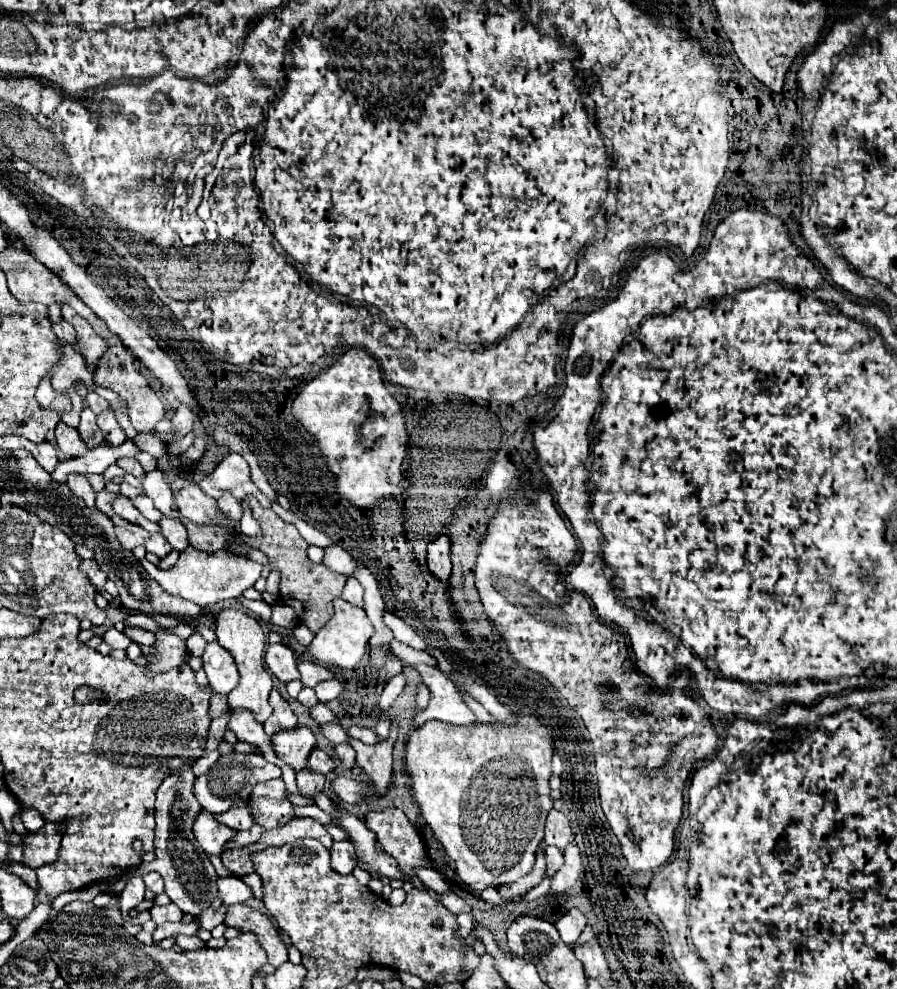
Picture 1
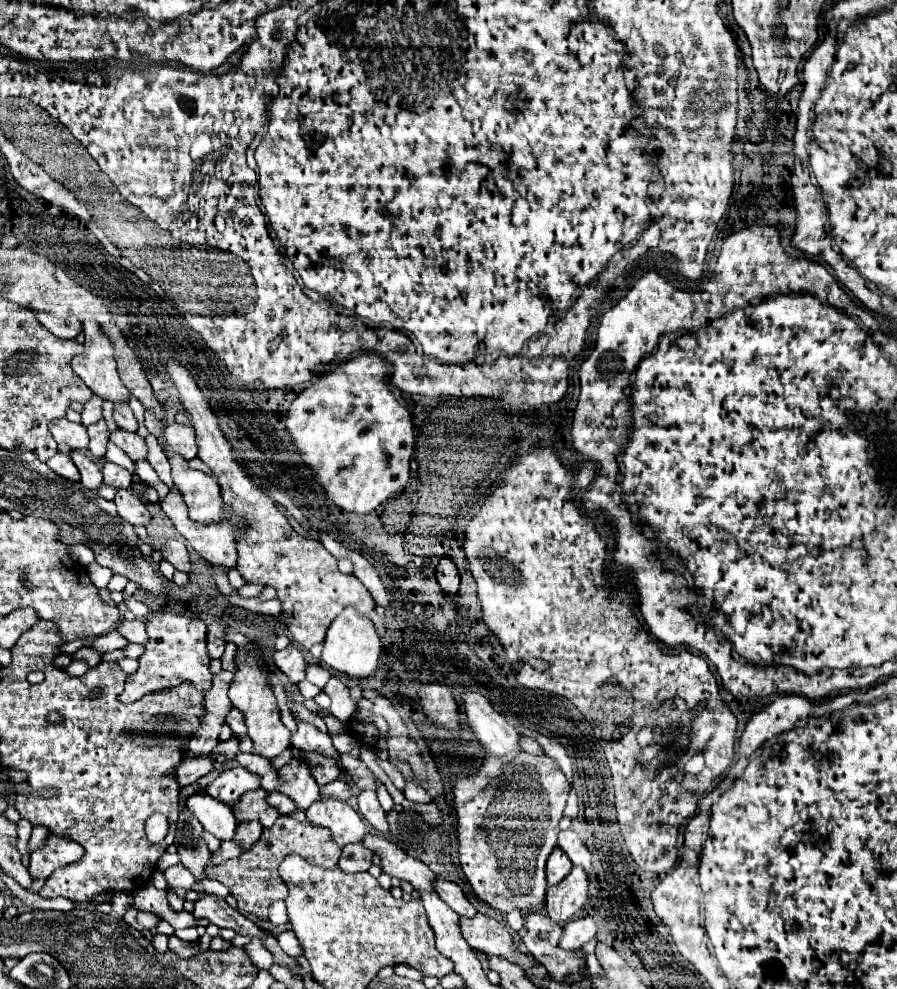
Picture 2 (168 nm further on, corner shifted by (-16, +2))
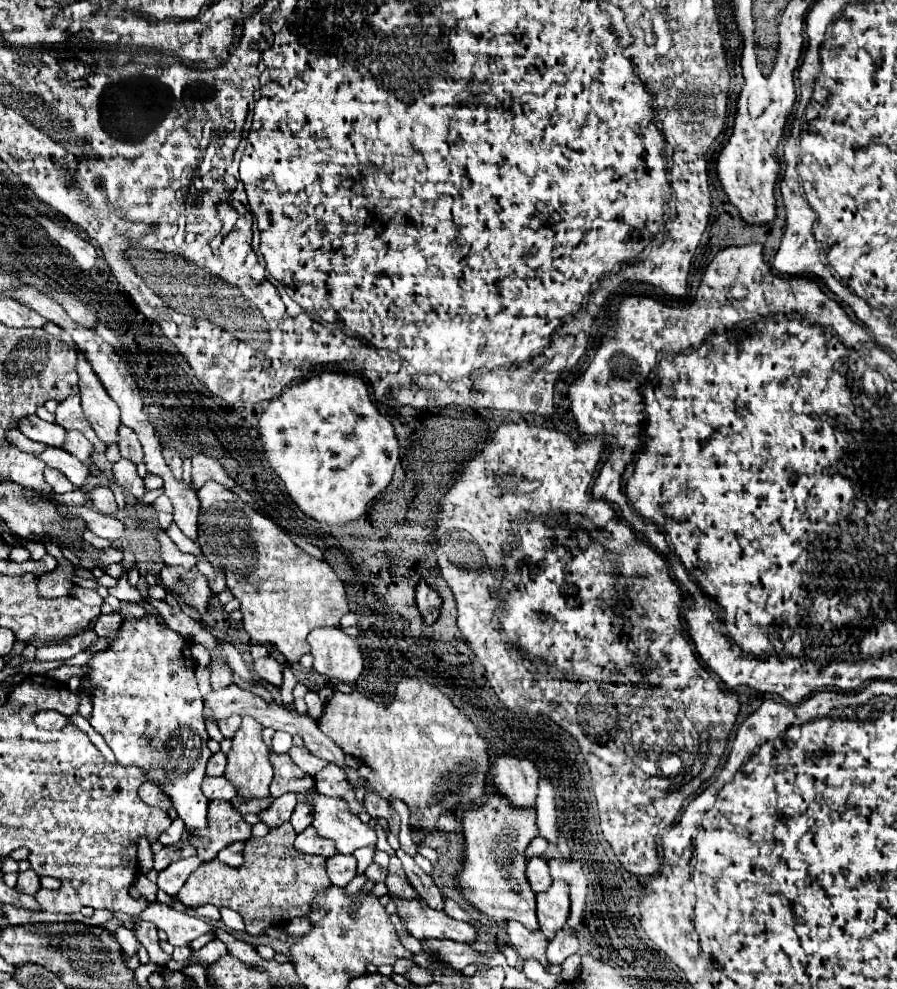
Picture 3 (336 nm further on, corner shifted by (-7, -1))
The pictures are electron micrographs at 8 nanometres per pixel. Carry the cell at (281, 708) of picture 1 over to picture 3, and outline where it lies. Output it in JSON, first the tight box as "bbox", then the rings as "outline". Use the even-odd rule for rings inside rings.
{"bbox":[315,763,369,821],"outline":[[[327,763],[327,767],[323,767],[317,775],[315,775],[315,787],[321,795],[335,795],[335,797],[343,797],[349,807],[351,807],[351,813],[359,815],[361,821],[369,821],[369,813],[365,811],[363,805],[359,805],[357,797],[355,797],[355,791],[351,789],[349,781],[347,781],[347,775],[335,765],[335,763]]]}

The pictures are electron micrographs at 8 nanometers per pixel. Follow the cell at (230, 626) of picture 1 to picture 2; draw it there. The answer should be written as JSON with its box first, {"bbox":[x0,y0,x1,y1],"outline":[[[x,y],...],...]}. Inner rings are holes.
{"bbox":[230,650,290,760],"outline":[[[244,650],[238,652],[238,670],[236,680],[230,686],[230,700],[234,708],[238,708],[244,714],[246,726],[248,726],[248,738],[254,742],[254,754],[274,760],[278,754],[282,754],[290,746],[290,730],[282,724],[278,710],[276,710],[276,696],[272,688],[266,684],[266,676],[256,666],[254,658],[246,656]]]}

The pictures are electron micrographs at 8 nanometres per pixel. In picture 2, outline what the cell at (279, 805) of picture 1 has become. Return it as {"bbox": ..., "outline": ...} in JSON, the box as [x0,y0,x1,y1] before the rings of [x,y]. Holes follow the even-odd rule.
{"bbox":[232,788,280,830],"outline":[[[262,788],[246,792],[244,796],[240,796],[240,800],[236,804],[232,804],[232,812],[234,812],[238,824],[240,822],[244,824],[246,820],[260,820],[264,830],[272,828],[274,820],[280,816],[278,810],[268,806],[266,790],[262,790]]]}

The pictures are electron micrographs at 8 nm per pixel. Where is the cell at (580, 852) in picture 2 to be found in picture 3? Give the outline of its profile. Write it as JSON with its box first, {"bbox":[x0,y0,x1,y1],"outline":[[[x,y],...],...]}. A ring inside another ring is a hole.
{"bbox":[549,857,587,929],"outline":[[[557,857],[557,859],[549,859],[549,867],[551,867],[551,877],[555,881],[567,881],[571,887],[571,915],[567,925],[575,929],[575,925],[583,915],[583,905],[587,897],[587,881],[585,881],[581,863],[573,859]]]}

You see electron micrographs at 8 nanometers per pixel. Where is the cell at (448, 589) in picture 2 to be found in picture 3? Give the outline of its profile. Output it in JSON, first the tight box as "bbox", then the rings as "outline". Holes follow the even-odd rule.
{"bbox":[417,579,443,623],"outline":[[[421,579],[419,585],[417,585],[417,607],[419,607],[419,611],[421,611],[421,615],[425,617],[427,623],[437,621],[441,605],[443,605],[441,595],[433,587],[429,587],[425,579]]]}

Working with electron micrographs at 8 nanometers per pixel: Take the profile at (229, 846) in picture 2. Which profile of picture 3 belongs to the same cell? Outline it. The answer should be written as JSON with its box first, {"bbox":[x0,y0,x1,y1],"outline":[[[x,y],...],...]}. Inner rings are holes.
{"bbox":[157,855,203,897],"outline":[[[197,855],[171,863],[167,869],[163,869],[163,871],[159,873],[159,879],[157,879],[159,889],[165,891],[167,895],[175,897],[175,895],[179,893],[179,889],[187,883],[187,877],[189,877],[201,863],[203,863],[203,861],[201,861]]]}

